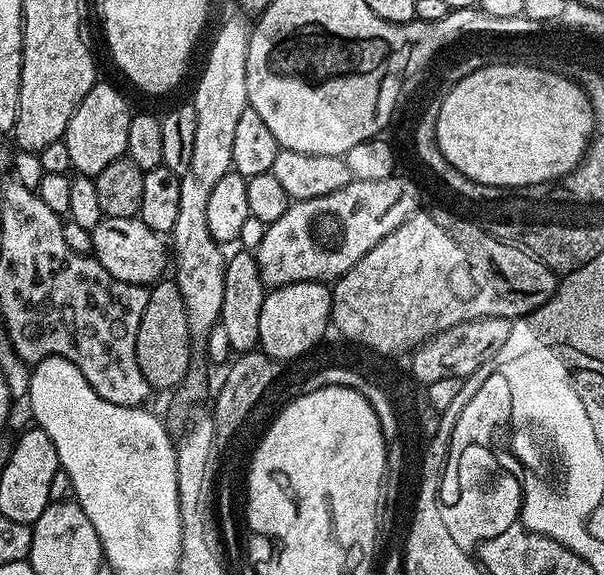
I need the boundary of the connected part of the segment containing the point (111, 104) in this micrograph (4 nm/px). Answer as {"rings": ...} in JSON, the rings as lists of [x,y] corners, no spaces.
{"rings":[[[98,81],[82,97],[82,105],[74,109],[74,117],[70,117],[70,125],[66,125],[63,140],[70,152],[72,171],[81,176],[94,177],[110,165],[110,161],[123,159],[126,155],[126,136],[130,130],[130,121],[134,114],[133,108],[128,108],[124,95],[116,87],[104,81]]]}

